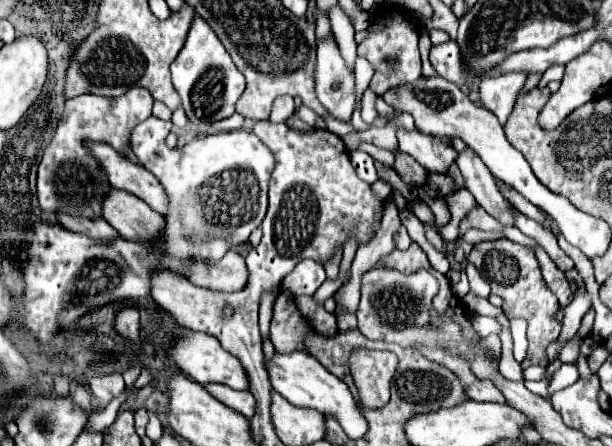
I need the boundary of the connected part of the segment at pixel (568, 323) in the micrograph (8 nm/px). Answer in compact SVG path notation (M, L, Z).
M585 293L581 297L575 297L575 301L563 309L563 329L559 335L561 343L565 339L571 339L577 333L581 317L589 311L589 307L591 307L591 297L589 297L589 293Z

